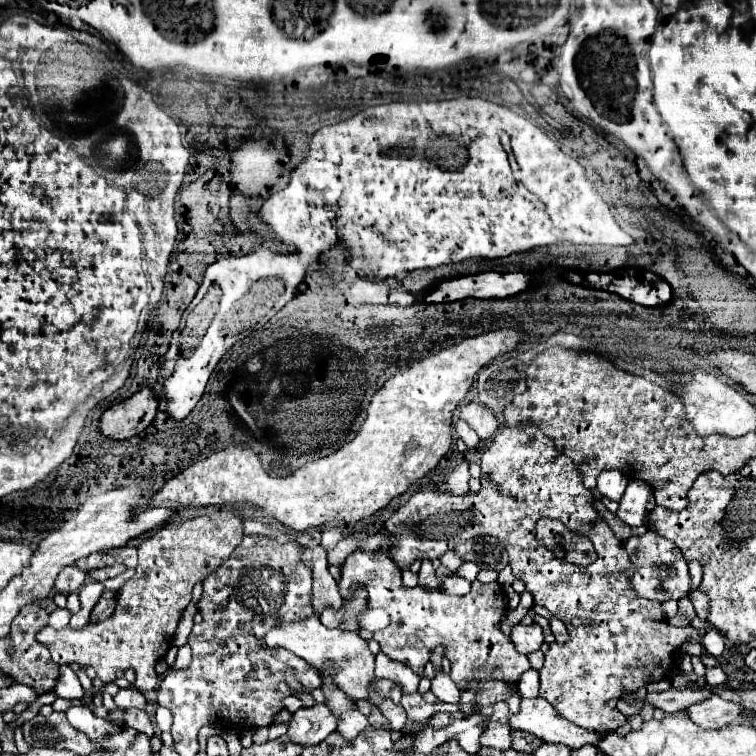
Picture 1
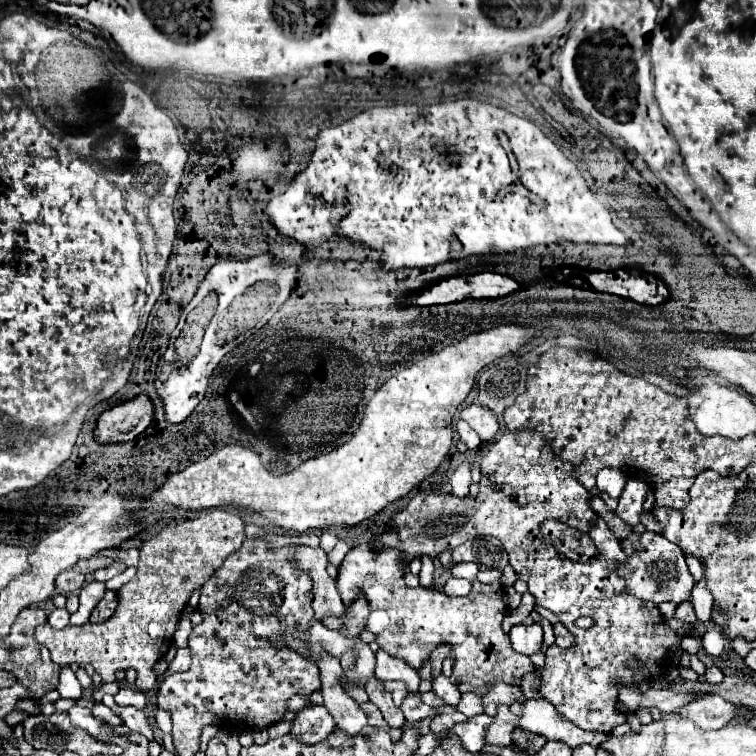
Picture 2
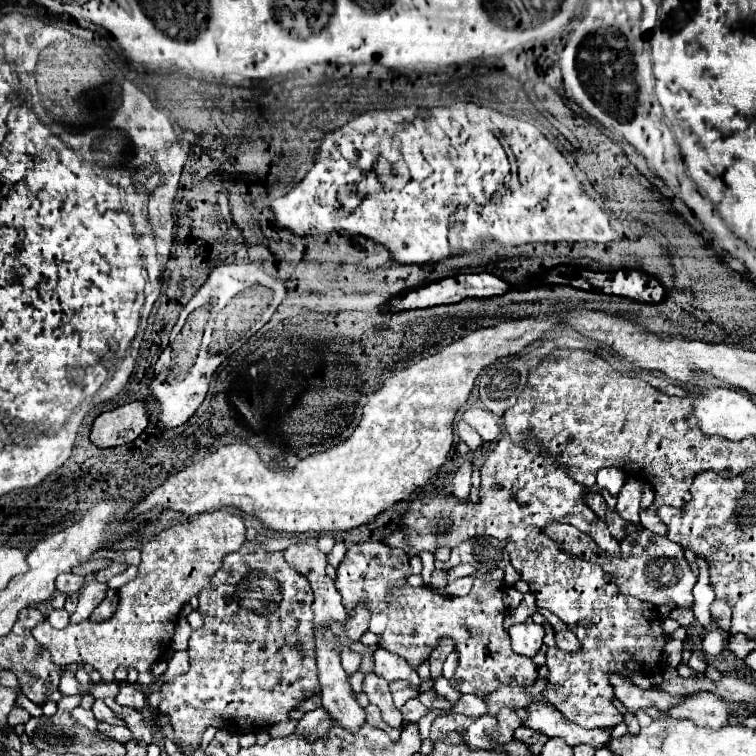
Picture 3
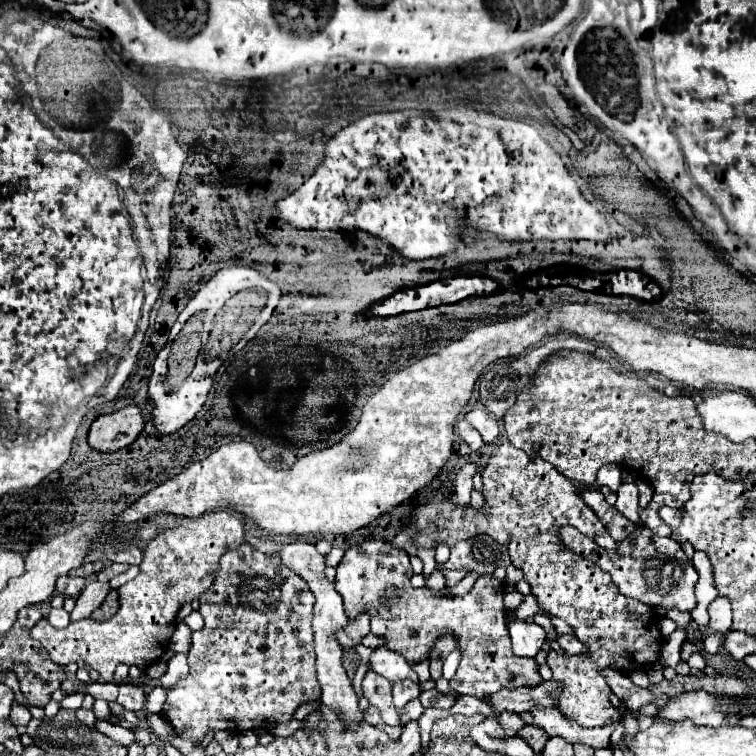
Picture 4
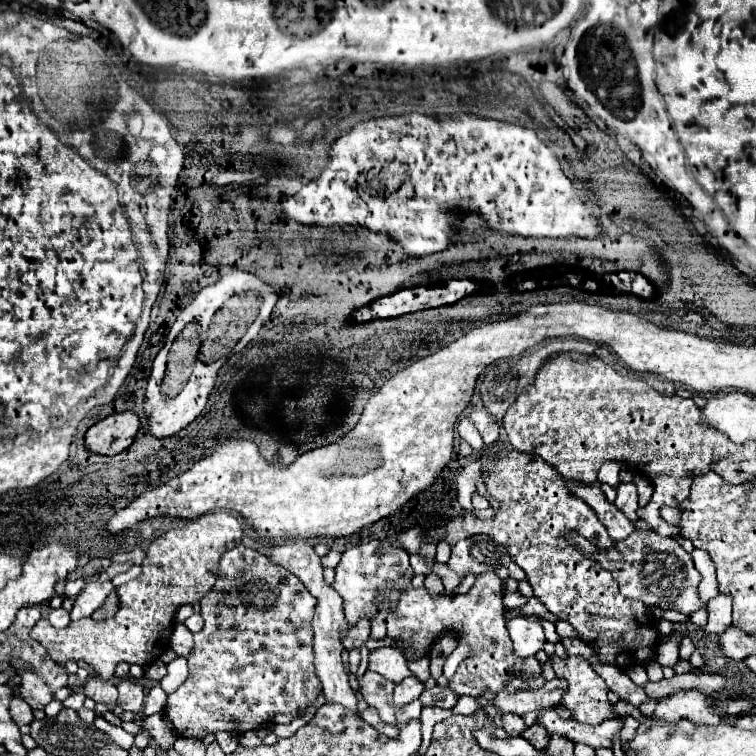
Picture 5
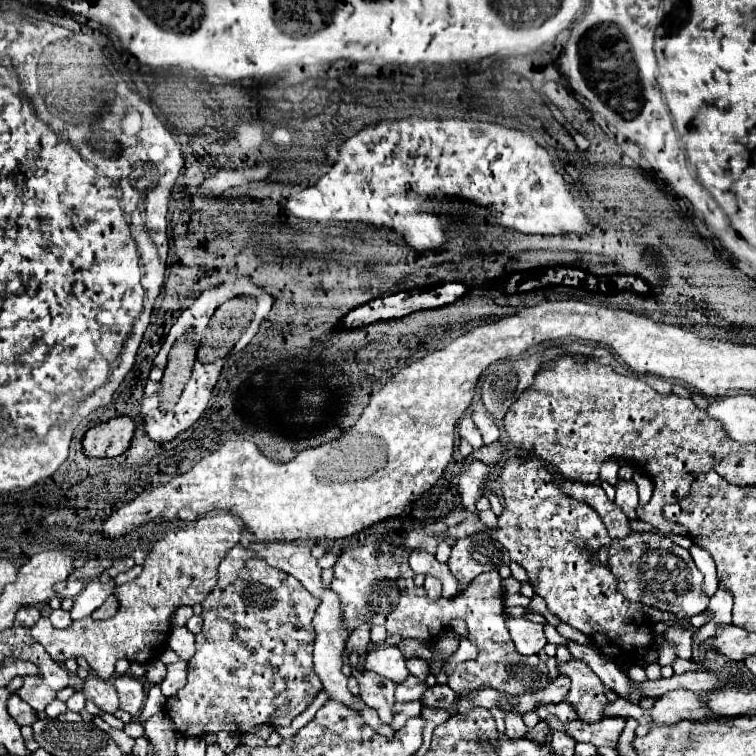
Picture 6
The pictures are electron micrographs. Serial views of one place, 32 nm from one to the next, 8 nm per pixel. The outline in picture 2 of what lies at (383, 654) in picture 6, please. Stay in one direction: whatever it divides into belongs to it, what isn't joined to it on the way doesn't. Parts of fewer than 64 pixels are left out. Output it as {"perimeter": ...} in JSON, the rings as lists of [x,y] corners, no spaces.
{"perimeter":[[[384,650],[376,652],[376,676],[380,676],[382,680],[402,680],[408,684],[412,692],[418,692],[420,684],[418,672],[408,664],[404,664],[404,660],[394,658]]]}

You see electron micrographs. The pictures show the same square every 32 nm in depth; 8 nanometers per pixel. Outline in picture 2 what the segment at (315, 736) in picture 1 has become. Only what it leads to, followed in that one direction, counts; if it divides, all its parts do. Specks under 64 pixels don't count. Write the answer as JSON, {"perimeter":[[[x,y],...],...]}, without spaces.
{"perimeter":[[[314,706],[298,712],[298,718],[294,720],[294,728],[290,734],[298,740],[304,740],[306,744],[316,744],[324,740],[334,730],[334,726],[336,724],[330,712],[324,706]]]}

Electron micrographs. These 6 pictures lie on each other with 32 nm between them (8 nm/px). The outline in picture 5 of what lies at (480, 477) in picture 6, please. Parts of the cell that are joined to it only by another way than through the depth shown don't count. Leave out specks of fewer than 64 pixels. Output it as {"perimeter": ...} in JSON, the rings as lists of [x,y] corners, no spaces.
{"perimeter":[[[470,462],[460,474],[458,474],[458,502],[464,510],[472,512],[474,506],[472,506],[472,496],[476,494],[476,480],[486,472],[484,464],[482,462]]]}

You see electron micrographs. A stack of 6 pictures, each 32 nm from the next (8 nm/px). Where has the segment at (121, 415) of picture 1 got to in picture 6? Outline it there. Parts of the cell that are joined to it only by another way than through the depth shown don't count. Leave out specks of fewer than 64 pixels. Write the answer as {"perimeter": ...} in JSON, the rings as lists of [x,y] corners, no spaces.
{"perimeter":[[[128,416],[112,418],[106,424],[90,428],[82,448],[88,458],[114,458],[128,450],[134,434],[134,422]]]}

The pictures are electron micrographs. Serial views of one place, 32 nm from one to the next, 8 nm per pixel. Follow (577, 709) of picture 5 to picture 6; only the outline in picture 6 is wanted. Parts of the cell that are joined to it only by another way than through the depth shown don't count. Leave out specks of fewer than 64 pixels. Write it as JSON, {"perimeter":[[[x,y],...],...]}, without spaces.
{"perimeter":[[[572,658],[566,664],[560,662],[560,674],[572,680],[566,700],[578,710],[578,718],[584,722],[602,720],[602,710],[608,704],[602,680],[582,660],[576,658]]]}

